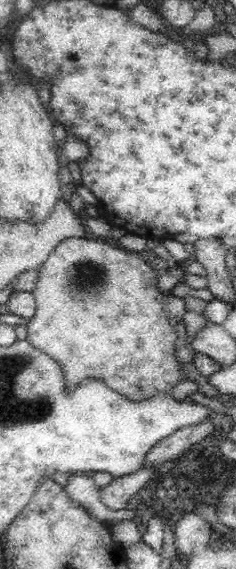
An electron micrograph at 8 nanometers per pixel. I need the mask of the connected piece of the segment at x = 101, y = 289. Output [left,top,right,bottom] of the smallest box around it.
[25,238,189,402]

